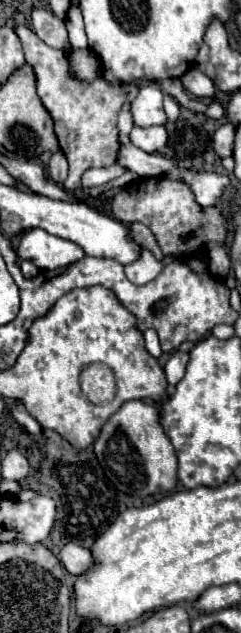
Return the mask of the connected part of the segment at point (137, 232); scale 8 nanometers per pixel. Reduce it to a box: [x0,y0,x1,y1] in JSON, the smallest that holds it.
[130,223,164,261]

